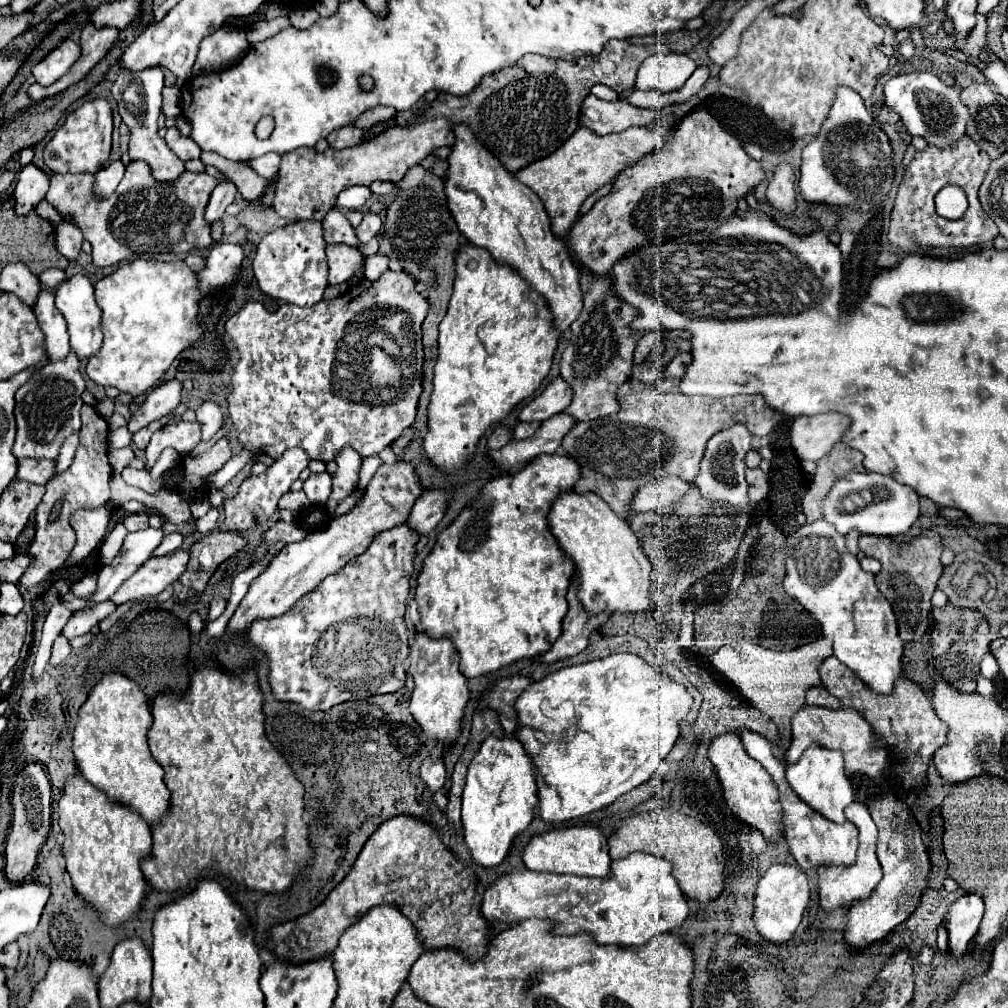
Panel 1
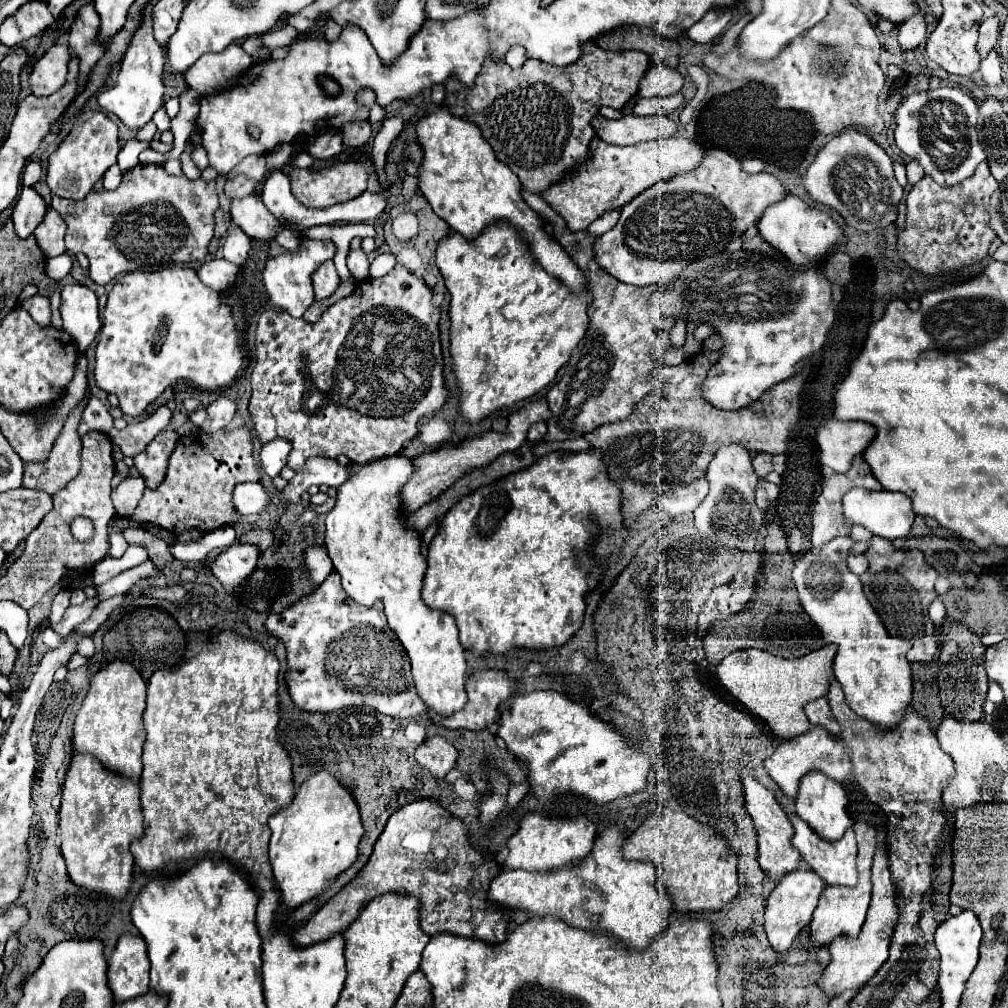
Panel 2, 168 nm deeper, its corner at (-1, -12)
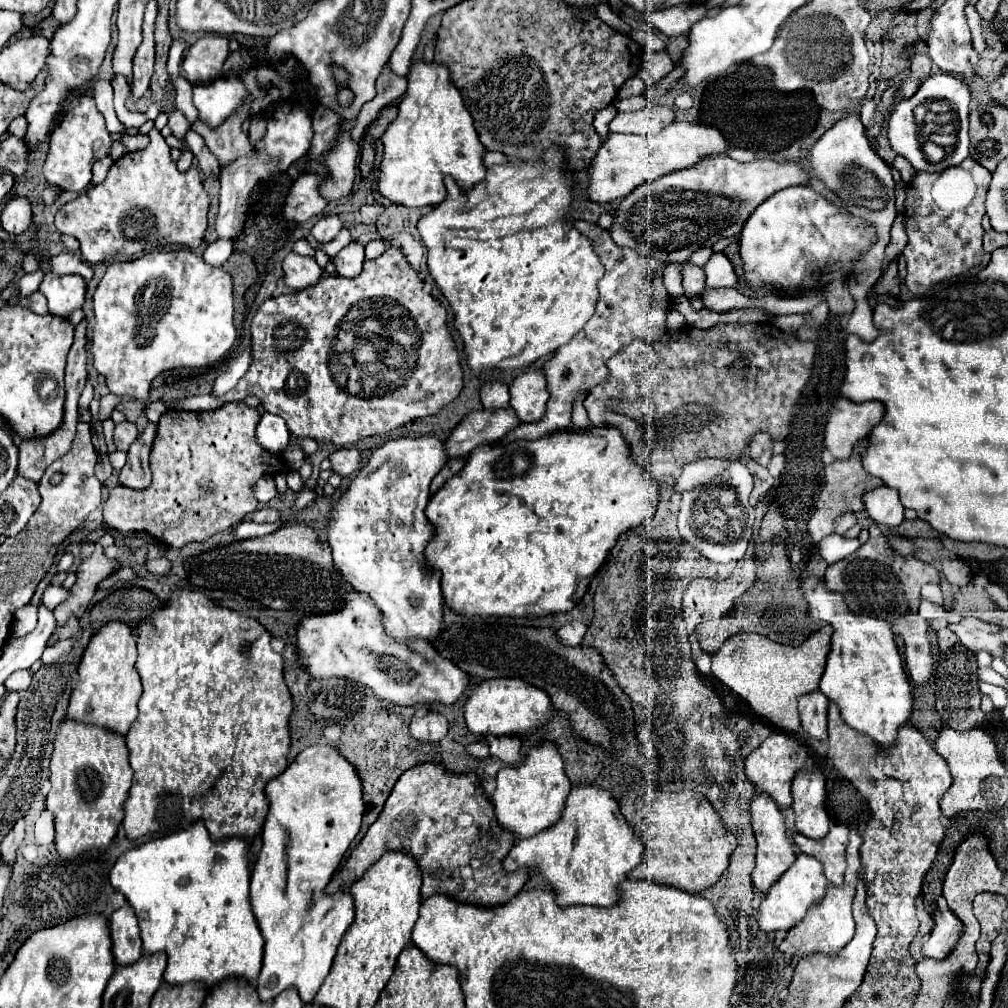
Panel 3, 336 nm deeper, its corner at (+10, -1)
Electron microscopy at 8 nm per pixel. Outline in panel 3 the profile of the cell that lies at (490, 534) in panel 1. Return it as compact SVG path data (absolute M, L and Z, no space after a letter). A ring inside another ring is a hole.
M611 427L559 431L535 441L513 441L505 447L481 445L425 509L435 531L425 547L425 563L441 571L443 601L457 615L545 617L567 613L585 595L591 577L619 535L653 517L657 501L659 483L631 461L621 433Z

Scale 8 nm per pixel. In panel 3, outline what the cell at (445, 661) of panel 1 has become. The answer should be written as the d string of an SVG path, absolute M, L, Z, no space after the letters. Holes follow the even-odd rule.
M403 437L385 441L381 447L373 449L355 477L349 481L343 495L333 503L327 519L327 545L333 553L333 565L343 575L343 579L359 593L371 597L381 613L385 631L411 647L411 641L435 641L443 631L443 597L439 587L439 571L429 569L421 557L429 539L433 537L433 527L425 519L425 505L429 501L431 479L447 463L443 441L435 437Z

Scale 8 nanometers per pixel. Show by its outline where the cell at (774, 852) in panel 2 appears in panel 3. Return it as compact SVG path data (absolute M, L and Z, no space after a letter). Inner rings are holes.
M753 793L749 807L751 807L751 825L757 839L757 865L753 869L753 887L765 893L791 867L791 863L795 861L795 851L785 833L783 813L769 795Z

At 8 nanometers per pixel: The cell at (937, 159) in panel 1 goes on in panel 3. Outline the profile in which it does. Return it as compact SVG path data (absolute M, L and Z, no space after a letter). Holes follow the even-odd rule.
M967 157L961 165L943 173L917 171L905 189L905 233L909 237L903 257L907 261L905 283L915 295L923 295L933 283L961 275L981 263L985 193L991 173Z

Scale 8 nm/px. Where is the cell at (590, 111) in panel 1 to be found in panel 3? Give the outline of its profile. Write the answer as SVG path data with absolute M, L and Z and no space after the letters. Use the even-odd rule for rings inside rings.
M645 107L635 113L617 113L615 119L609 123L609 131L617 133L643 133L643 135L655 135L663 127L673 123L673 109L669 107Z

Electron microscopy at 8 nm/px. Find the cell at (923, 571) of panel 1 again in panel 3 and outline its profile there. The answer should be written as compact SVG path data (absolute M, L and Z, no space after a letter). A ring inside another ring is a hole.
M877 525L869 527L867 543L863 543L853 555L845 557L845 561L829 565L825 571L827 587L831 591L843 593L851 611L889 621L893 625L893 633L903 637L907 671L917 685L925 685L925 681L933 673L933 657L931 657L931 645L927 639L927 623L917 615L919 589L923 583L939 583L939 581L941 581L941 575L933 565L923 563L917 557L905 557L895 553L891 545L885 541Z

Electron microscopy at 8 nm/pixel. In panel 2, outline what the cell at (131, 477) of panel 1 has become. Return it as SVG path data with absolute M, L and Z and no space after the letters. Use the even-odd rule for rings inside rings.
M240 426L232 432L206 434L202 430L184 434L168 462L168 472L156 490L146 488L140 504L130 516L136 524L156 524L172 534L180 536L190 530L210 532L220 526L244 526L256 524L260 514L242 516L232 502L236 484L260 482L260 468L252 456L252 432L248 426Z

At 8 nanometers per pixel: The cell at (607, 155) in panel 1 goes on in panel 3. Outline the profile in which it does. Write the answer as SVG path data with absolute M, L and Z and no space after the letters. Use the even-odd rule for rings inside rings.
M671 123L657 135L609 133L597 151L597 157L587 167L585 197L593 203L613 203L615 199L629 195L641 183L655 181L667 173L695 165L707 155L725 151L727 143L717 129L695 123Z

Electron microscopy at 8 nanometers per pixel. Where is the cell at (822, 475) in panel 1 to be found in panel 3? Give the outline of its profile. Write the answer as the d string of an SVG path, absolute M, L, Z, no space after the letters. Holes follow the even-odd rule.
M855 449L849 459L835 463L835 475L831 475L831 477L823 475L823 489L819 489L819 497L813 503L813 509L811 509L811 515L809 515L809 523L807 523L807 533L809 533L813 543L817 543L817 539L823 539L825 535L833 533L833 529L835 529L833 521L837 521L837 517L841 517L843 513L849 513L849 511L859 513L859 511L863 511L863 503L859 501L861 489L867 491L867 489L873 489L873 487L881 485L881 481L877 481L877 477L869 475L863 469L861 453L863 453L863 449Z

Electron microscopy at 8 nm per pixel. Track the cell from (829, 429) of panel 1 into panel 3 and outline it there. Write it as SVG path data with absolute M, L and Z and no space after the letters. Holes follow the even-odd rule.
M837 399L829 413L823 443L825 449L835 459L847 459L853 445L869 435L869 431L881 421L883 405L879 401L871 403L851 403L847 399Z

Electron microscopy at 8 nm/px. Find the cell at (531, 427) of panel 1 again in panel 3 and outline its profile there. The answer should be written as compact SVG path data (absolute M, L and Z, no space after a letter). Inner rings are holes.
M527 371L519 375L509 387L509 393L511 405L523 423L539 421L545 415L549 393L543 371Z

